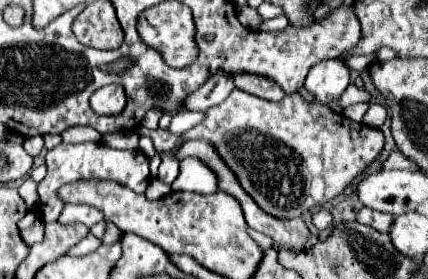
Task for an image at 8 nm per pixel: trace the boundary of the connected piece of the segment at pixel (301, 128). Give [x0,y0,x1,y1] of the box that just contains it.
[135,88,383,218]

